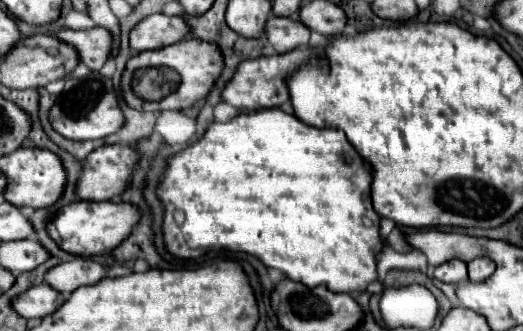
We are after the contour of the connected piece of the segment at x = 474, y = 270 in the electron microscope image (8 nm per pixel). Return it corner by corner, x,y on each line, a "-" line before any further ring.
478,256
478,258
468,262
468,276
472,282
486,280
488,276
492,276
494,270
496,270
496,264
488,256

